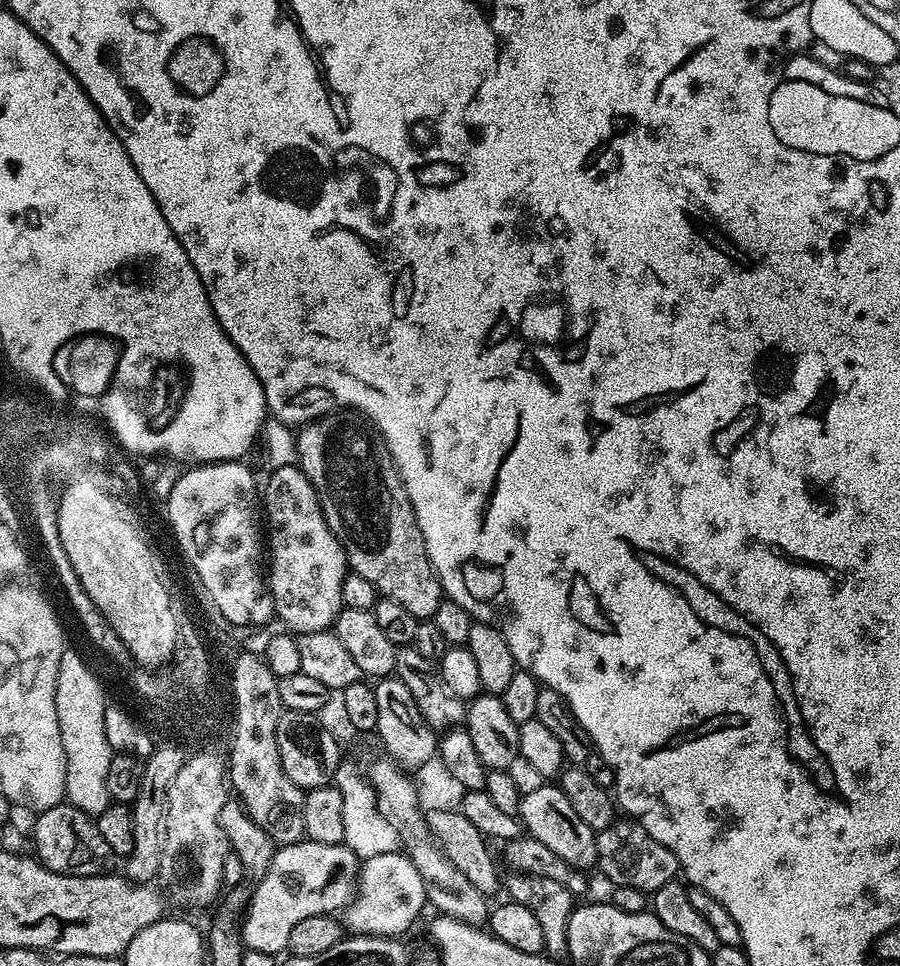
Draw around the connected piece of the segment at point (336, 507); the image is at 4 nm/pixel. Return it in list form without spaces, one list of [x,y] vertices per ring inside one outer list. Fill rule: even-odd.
[[[340,410],[303,425],[295,435],[300,454],[298,466],[314,486],[326,522],[344,548],[349,569],[374,582],[377,593],[383,599],[399,602],[403,608],[410,610],[410,614],[414,614],[416,620],[431,621],[442,599],[440,579],[432,569],[410,498],[383,440],[369,427],[363,416],[345,414]]]

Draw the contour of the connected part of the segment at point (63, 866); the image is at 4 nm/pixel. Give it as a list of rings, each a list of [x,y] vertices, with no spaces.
[[[61,802],[58,806],[39,813],[35,820],[36,825],[30,828],[30,844],[35,859],[51,872],[67,876],[102,876],[109,871],[108,863],[113,863],[114,857],[93,817],[87,816],[73,804]]]

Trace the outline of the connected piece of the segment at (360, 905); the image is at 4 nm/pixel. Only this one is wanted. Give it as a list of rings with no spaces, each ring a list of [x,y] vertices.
[[[403,851],[374,854],[374,858],[363,861],[359,865],[354,888],[356,893],[342,912],[343,927],[354,936],[403,937],[403,932],[419,918],[420,911],[426,908],[428,895],[422,874],[418,874],[414,862],[410,862]]]

